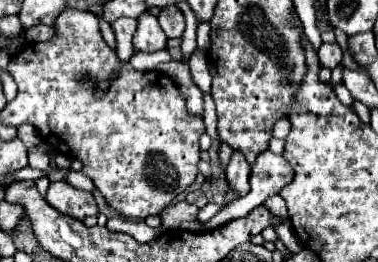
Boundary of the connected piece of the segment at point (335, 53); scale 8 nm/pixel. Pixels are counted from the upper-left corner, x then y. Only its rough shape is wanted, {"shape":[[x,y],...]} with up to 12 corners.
{"shape":[[321,44],[319,62],[335,68],[341,62],[339,44]]}

